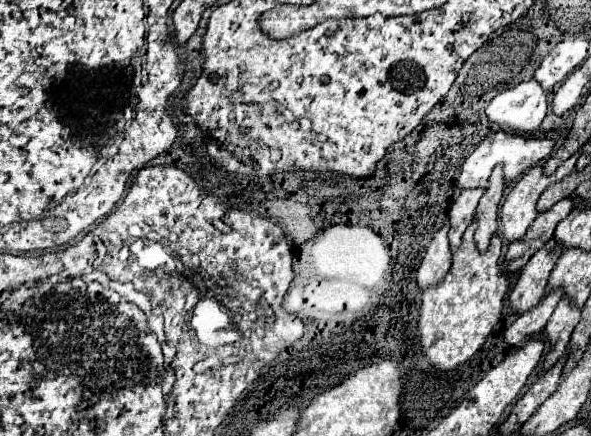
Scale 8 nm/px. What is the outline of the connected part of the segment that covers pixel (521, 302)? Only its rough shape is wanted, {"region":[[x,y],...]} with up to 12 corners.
{"region":[[550,239],[522,267],[510,293],[516,313],[538,305],[562,245]]}

